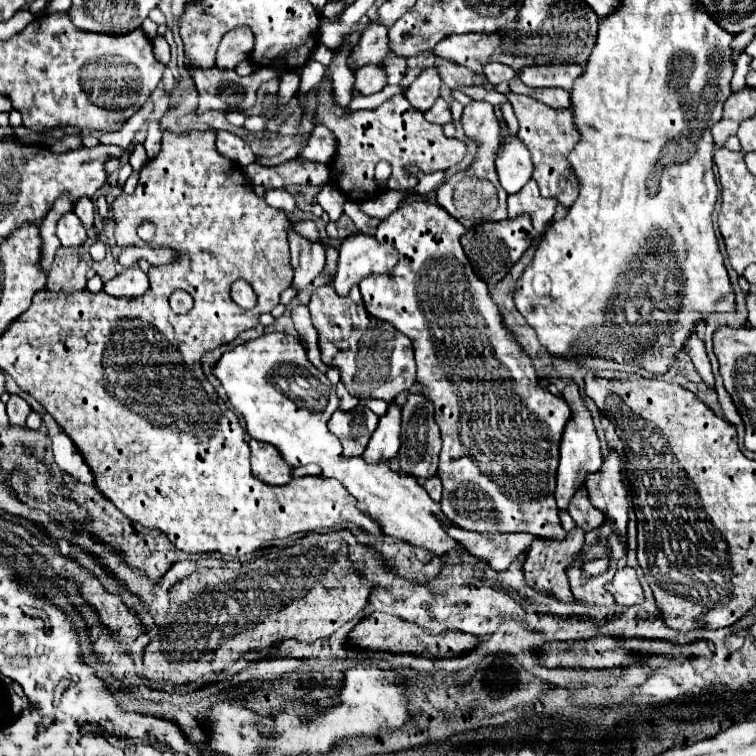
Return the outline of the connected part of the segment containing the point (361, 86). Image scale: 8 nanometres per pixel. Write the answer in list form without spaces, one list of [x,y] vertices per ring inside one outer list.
[[[367,64],[355,72],[353,94],[375,94],[387,86],[387,72],[383,64]]]

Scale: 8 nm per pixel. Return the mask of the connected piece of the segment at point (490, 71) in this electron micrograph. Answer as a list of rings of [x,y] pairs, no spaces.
[[[487,64],[487,78],[489,78],[493,84],[511,80],[511,78],[515,78],[515,76],[517,76],[517,72],[515,72],[513,68],[507,68],[505,64]]]

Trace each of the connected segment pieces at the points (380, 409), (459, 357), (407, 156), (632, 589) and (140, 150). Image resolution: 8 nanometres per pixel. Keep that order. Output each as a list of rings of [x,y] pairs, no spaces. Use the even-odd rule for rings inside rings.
[[[365,399],[360,400],[360,406],[365,406],[373,411],[377,416],[381,417],[385,414],[388,404],[382,399]]]
[[[413,200],[413,202],[405,202],[401,204],[389,218],[385,218],[377,232],[375,238],[381,244],[391,244],[397,252],[399,252],[399,262],[397,266],[383,276],[369,276],[361,282],[361,294],[363,294],[363,302],[365,308],[369,310],[369,314],[373,314],[375,318],[387,320],[391,322],[399,332],[403,332],[405,336],[411,338],[413,342],[413,350],[415,350],[415,360],[417,360],[417,382],[421,382],[425,386],[423,394],[425,398],[429,398],[435,404],[435,422],[441,428],[441,438],[443,438],[443,448],[441,448],[441,460],[439,460],[439,476],[443,482],[443,500],[441,500],[441,510],[443,514],[457,526],[461,528],[469,528],[469,530],[477,530],[477,532],[529,532],[533,536],[543,536],[543,538],[553,538],[553,540],[563,540],[565,538],[565,530],[559,522],[557,516],[557,504],[555,504],[555,472],[557,472],[557,462],[559,462],[559,442],[561,442],[561,432],[565,422],[569,420],[571,412],[569,406],[559,398],[549,394],[549,390],[545,388],[537,388],[537,374],[533,370],[533,364],[527,356],[527,352],[521,348],[521,344],[513,338],[511,332],[505,330],[499,310],[495,306],[495,302],[489,296],[487,284],[483,280],[479,280],[459,244],[459,238],[465,234],[465,226],[459,224],[453,216],[447,216],[447,212],[443,212],[443,208],[439,208],[439,204],[435,202],[427,202],[427,200]],[[461,378],[471,378],[471,380],[511,380],[511,384],[455,384]]]
[[[325,76],[321,80],[321,88],[317,92],[317,112],[313,114],[311,122],[315,126],[327,126],[337,138],[337,150],[329,166],[331,184],[349,194],[345,196],[351,202],[365,202],[373,198],[379,190],[399,190],[411,194],[417,186],[417,178],[405,174],[407,164],[417,164],[423,174],[431,174],[437,170],[447,170],[449,166],[457,164],[465,156],[465,142],[457,138],[447,138],[439,124],[431,124],[425,120],[423,112],[411,108],[405,96],[393,96],[385,100],[375,110],[349,110],[335,102],[331,78]],[[379,160],[387,160],[393,168],[389,180],[385,184],[375,182],[375,166]]]
[[[631,566],[619,568],[615,572],[613,582],[609,582],[605,588],[613,594],[615,602],[619,602],[619,604],[633,606],[633,604],[641,604],[643,602],[643,588],[639,584],[635,568],[631,568]]]
[[[135,144],[133,152],[130,156],[129,163],[134,171],[140,171],[144,164],[148,161],[146,150],[143,144]]]

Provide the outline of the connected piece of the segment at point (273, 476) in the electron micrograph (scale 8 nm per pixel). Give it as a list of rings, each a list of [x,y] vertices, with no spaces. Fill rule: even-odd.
[[[251,440],[251,470],[253,474],[267,484],[287,484],[291,480],[291,466],[275,452],[275,446]]]

